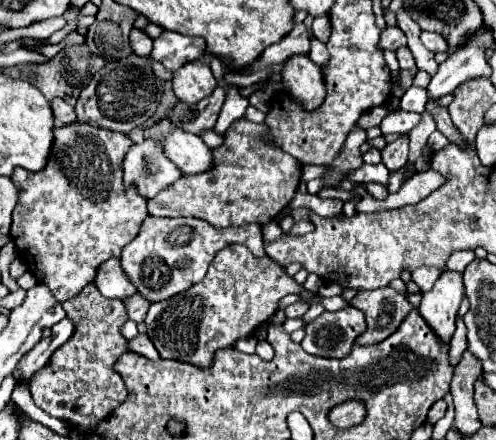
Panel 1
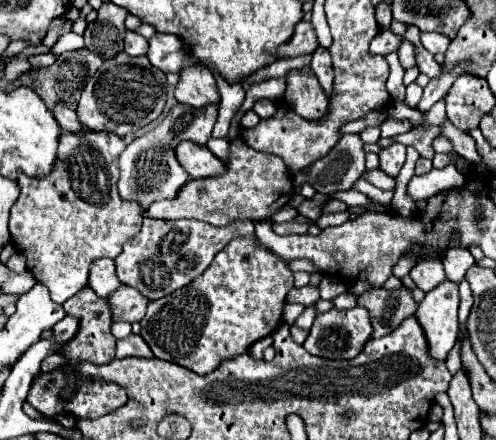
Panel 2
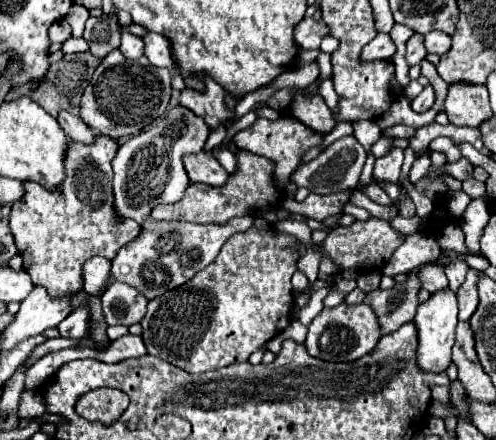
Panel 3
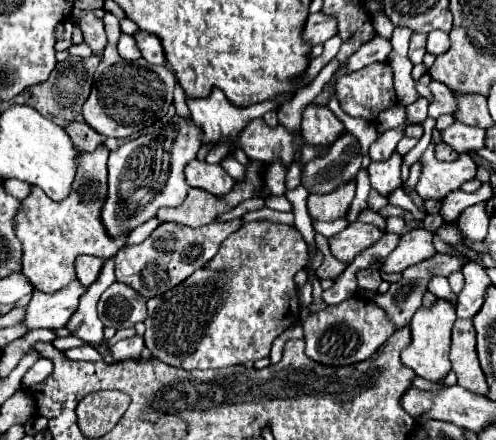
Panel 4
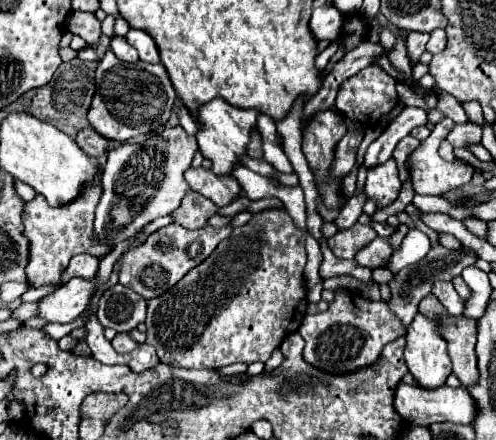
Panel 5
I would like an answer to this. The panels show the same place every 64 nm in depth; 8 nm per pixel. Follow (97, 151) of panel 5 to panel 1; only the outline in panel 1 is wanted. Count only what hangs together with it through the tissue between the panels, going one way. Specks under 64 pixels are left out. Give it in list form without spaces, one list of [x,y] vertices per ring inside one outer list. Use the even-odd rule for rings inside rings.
[[[54,98],[54,100],[52,100],[52,112],[54,112],[56,126],[64,126],[64,124],[76,122],[74,106],[70,106],[68,102],[64,102],[62,98]]]

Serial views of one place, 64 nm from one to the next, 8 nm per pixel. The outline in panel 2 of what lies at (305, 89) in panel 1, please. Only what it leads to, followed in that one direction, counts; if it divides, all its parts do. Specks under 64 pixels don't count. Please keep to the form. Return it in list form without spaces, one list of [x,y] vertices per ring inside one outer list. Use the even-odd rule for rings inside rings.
[[[310,66],[300,70],[290,70],[286,74],[286,94],[284,100],[300,112],[304,118],[324,116],[324,108],[328,104],[328,96],[320,86],[314,70]]]

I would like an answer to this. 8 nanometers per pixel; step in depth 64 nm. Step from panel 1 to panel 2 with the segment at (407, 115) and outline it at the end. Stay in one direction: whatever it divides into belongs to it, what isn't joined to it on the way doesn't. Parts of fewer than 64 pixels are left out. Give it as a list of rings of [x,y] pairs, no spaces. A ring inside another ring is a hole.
[[[388,118],[388,120],[384,120],[384,124],[380,128],[382,128],[382,136],[384,138],[392,138],[396,134],[410,132],[412,130],[412,122],[410,120],[394,120],[394,118]]]

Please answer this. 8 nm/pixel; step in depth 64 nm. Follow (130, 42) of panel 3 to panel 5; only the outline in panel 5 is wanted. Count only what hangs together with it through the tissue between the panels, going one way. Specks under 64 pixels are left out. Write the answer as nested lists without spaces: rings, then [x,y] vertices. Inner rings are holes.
[[[116,36],[110,46],[112,46],[114,54],[116,54],[120,60],[124,60],[124,62],[136,62],[136,60],[138,60],[136,48],[132,48],[124,36]]]

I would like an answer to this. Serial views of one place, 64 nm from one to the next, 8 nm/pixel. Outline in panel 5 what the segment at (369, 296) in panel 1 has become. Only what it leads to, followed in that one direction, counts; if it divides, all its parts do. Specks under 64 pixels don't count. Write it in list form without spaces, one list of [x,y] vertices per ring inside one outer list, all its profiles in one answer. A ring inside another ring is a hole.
[[[444,246],[432,248],[424,260],[420,260],[418,264],[412,264],[412,266],[402,268],[402,270],[396,274],[396,278],[388,284],[390,290],[392,290],[392,296],[390,296],[390,300],[386,302],[388,308],[400,318],[400,322],[402,322],[404,326],[408,326],[408,324],[412,322],[412,318],[416,316],[416,312],[418,312],[420,300],[422,300],[426,294],[430,294],[432,282],[436,282],[436,280],[452,280],[452,278],[458,276],[466,266],[474,264],[474,258],[476,258],[476,254],[474,254],[472,250],[468,250],[468,248],[464,248],[464,250],[460,250],[460,252],[458,252],[458,250],[448,250],[448,248],[444,248]]]

